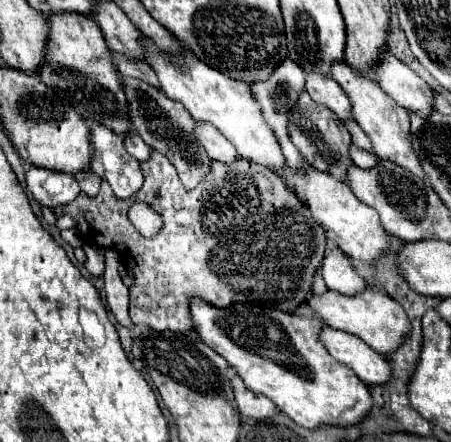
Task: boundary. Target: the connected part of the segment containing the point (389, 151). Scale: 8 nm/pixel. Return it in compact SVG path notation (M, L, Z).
M336 61L330 67L330 77L340 83L340 87L344 89L344 93L350 99L352 105L352 115L358 121L358 125L364 129L364 133L370 137L372 141L372 151L378 159L388 159L394 161L396 165L408 169L414 175L424 177L422 169L420 169L420 159L414 153L408 133L410 133L410 121L408 121L408 111L404 111L390 95L386 95L378 83L374 79L368 79L364 75L360 75L358 71L354 71L352 67L348 67L348 63L344 61Z

